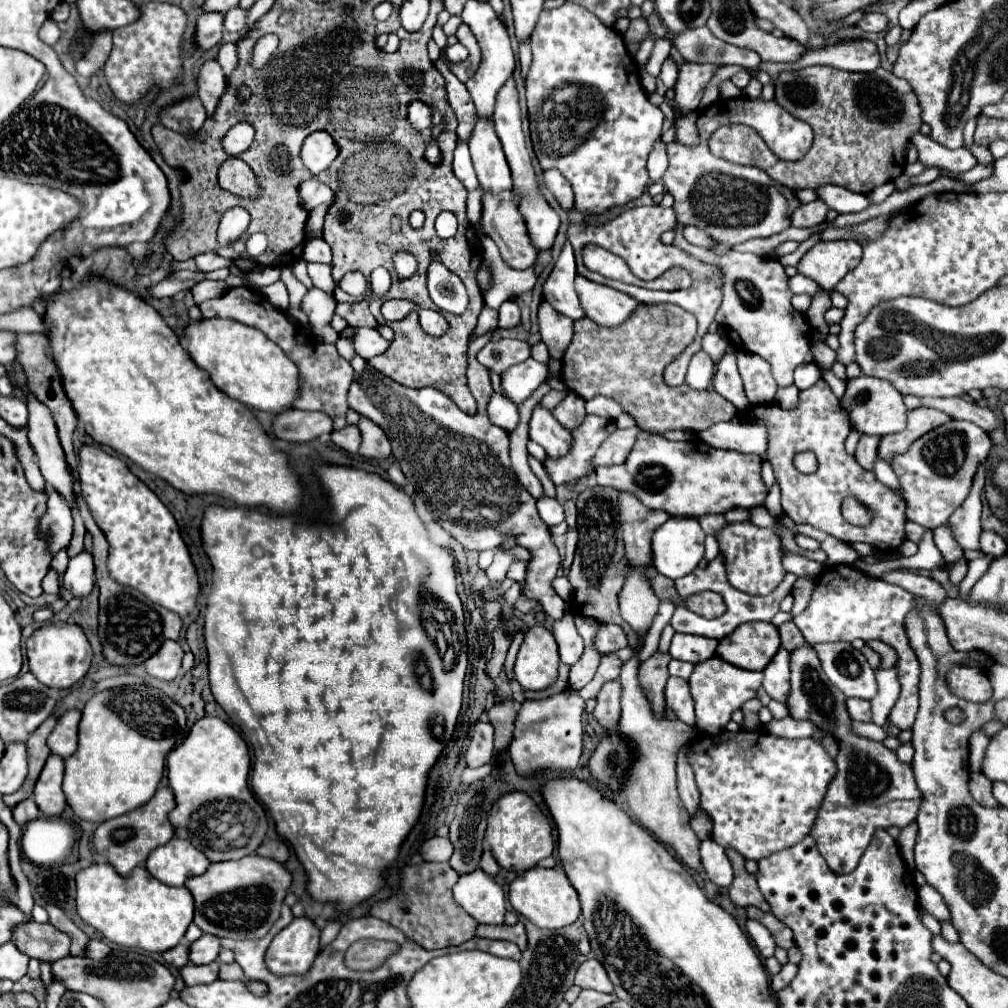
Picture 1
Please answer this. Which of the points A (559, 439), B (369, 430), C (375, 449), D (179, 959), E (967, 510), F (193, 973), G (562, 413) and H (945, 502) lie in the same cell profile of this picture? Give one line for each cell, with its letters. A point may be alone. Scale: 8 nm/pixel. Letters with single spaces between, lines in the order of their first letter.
A
B C
D
E
F
G
H

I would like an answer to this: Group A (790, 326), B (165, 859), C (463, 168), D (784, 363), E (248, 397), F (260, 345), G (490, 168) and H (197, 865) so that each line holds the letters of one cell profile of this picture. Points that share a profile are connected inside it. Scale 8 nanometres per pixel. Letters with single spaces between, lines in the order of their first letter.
A D
B H
C
E F
G

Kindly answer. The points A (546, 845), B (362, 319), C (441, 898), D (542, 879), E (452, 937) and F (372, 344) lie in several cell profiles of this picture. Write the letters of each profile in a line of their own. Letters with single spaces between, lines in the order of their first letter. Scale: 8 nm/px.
A
B
C E
D
F

